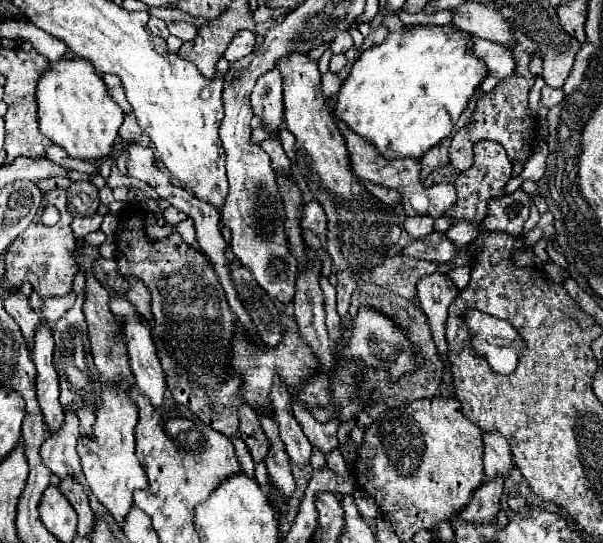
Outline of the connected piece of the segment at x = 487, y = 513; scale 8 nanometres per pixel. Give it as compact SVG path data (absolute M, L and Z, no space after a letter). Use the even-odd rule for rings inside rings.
M497 477L495 481L485 481L475 493L473 501L459 513L463 521L495 521L501 509L501 495L503 495L503 479Z

